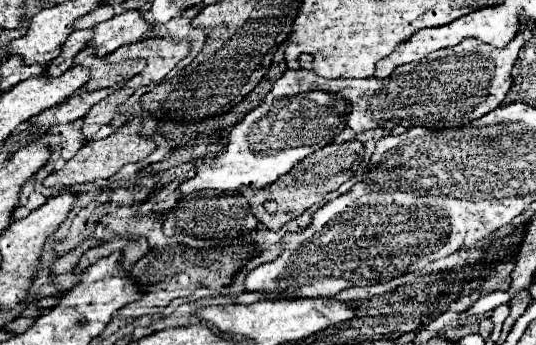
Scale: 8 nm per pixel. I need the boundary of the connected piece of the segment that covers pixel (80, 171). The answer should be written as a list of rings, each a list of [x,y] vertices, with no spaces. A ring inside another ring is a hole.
[[[133,119],[133,121],[127,121],[123,127],[119,127],[115,133],[111,133],[109,137],[85,143],[85,145],[65,163],[65,167],[61,167],[59,171],[53,171],[53,173],[43,181],[43,187],[53,187],[53,185],[65,185],[65,187],[69,187],[69,185],[75,185],[75,183],[87,183],[87,181],[107,179],[107,177],[111,177],[113,173],[117,173],[123,165],[145,159],[145,157],[155,149],[155,143],[149,141],[149,139],[143,139],[143,137],[139,135],[139,127],[141,127],[141,119]]]

